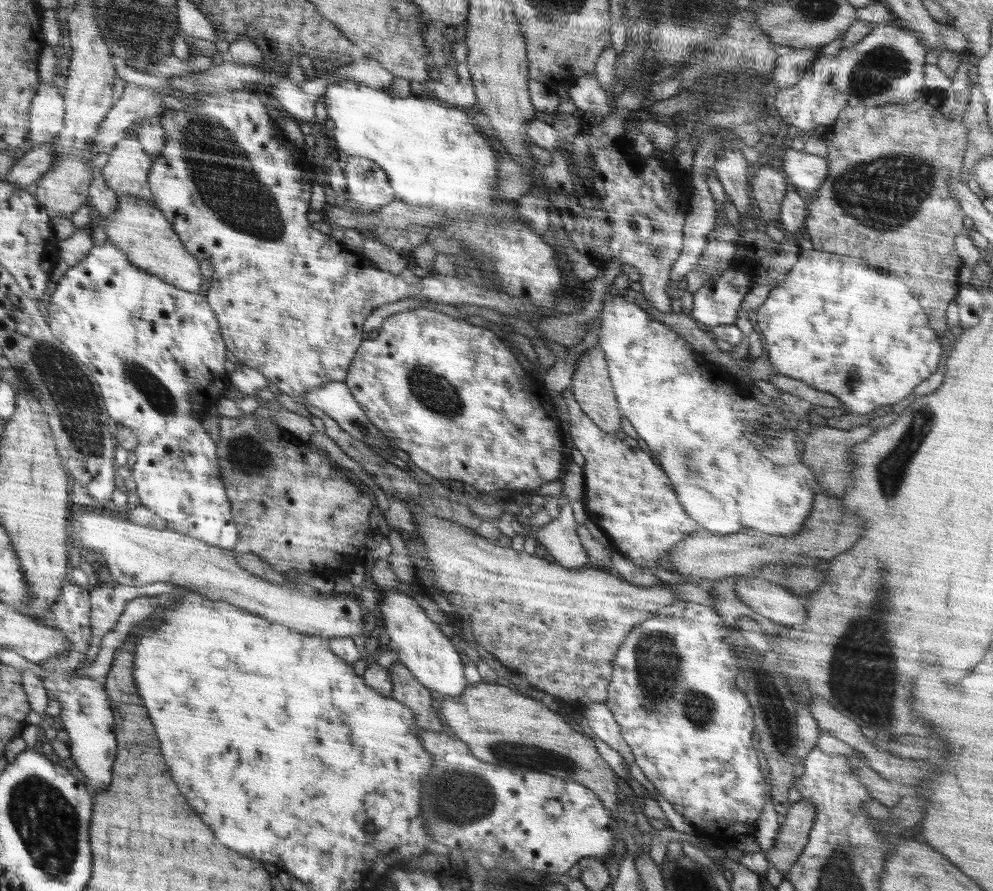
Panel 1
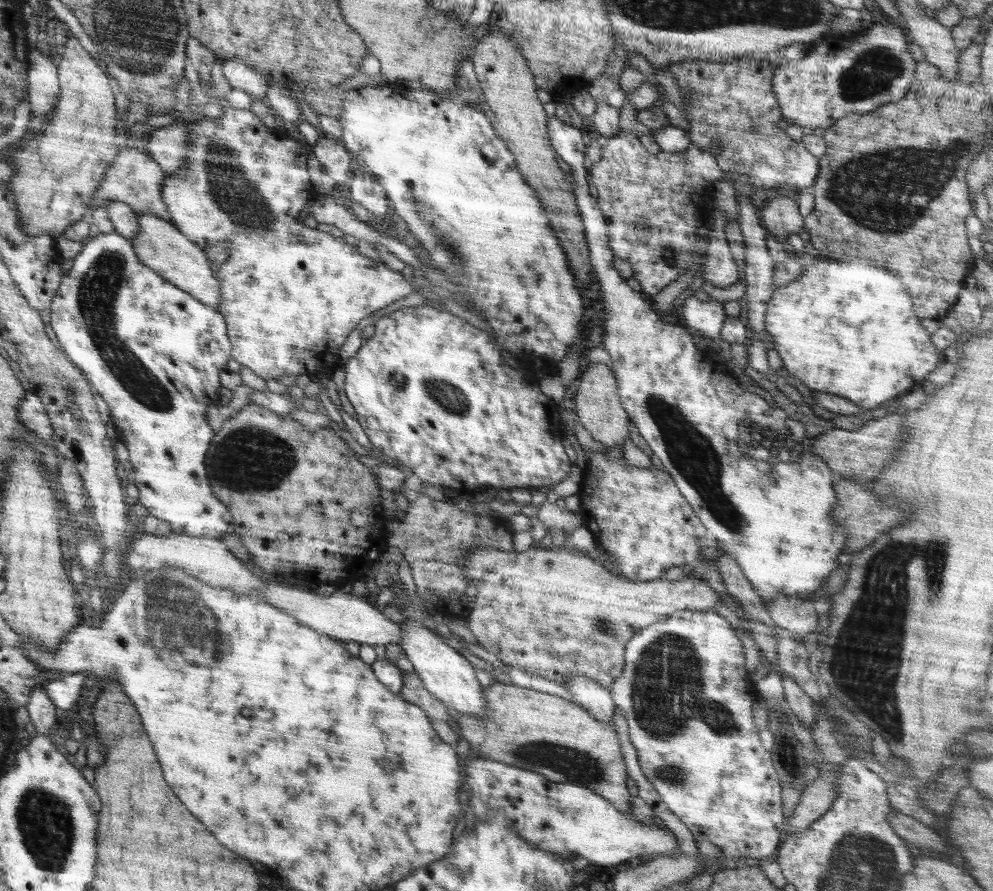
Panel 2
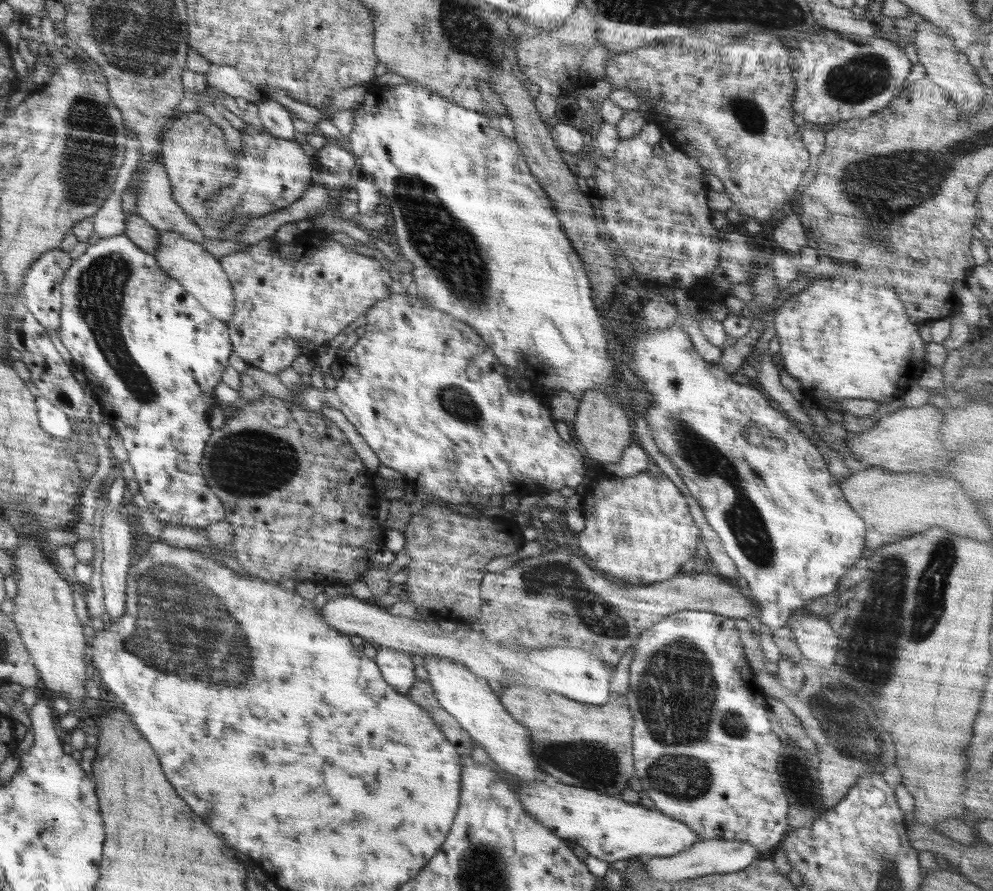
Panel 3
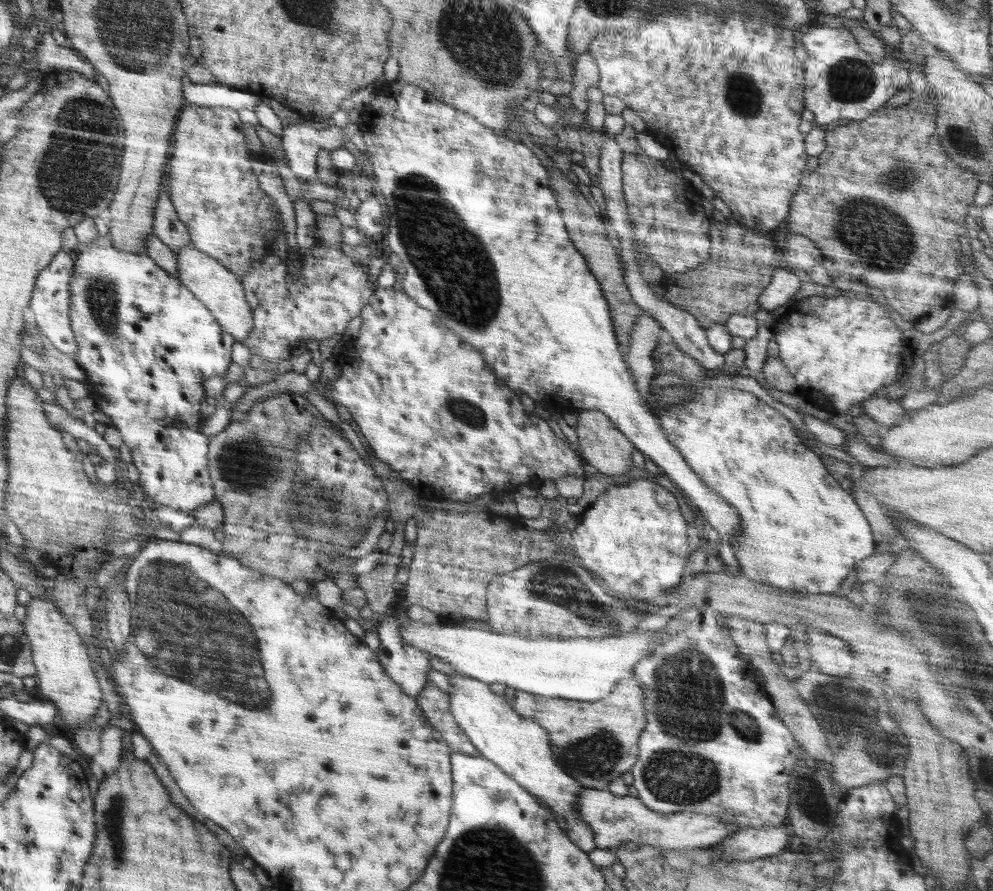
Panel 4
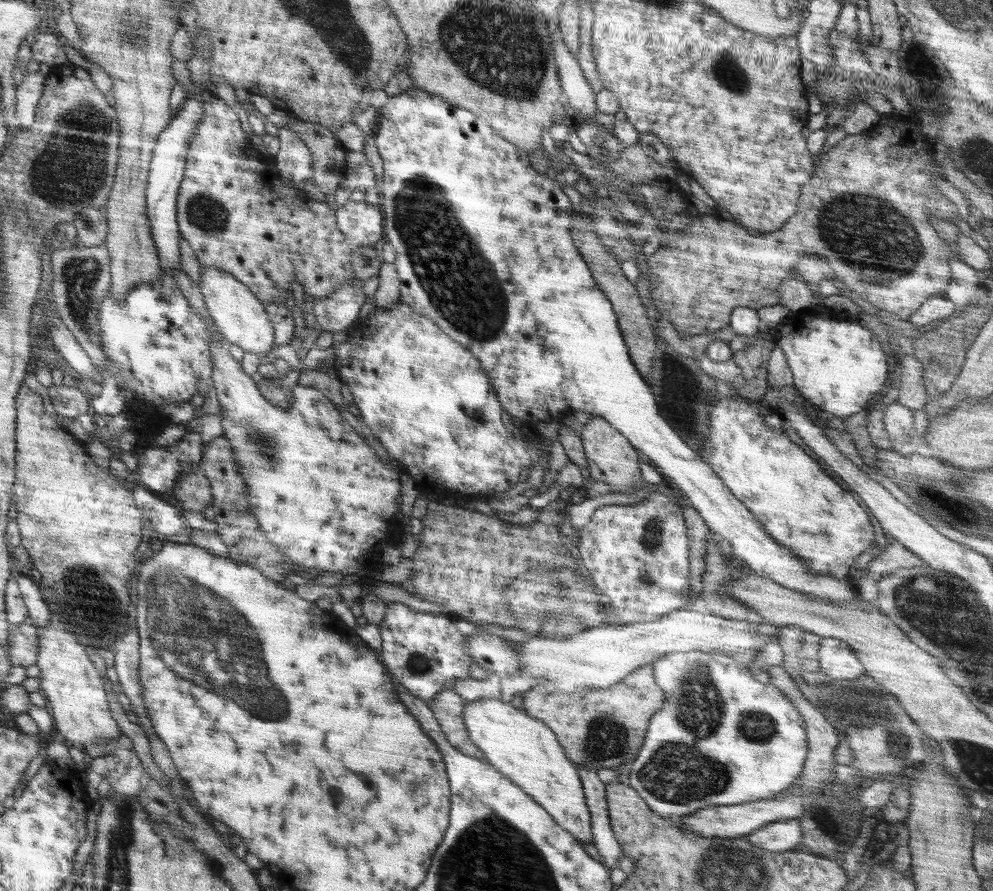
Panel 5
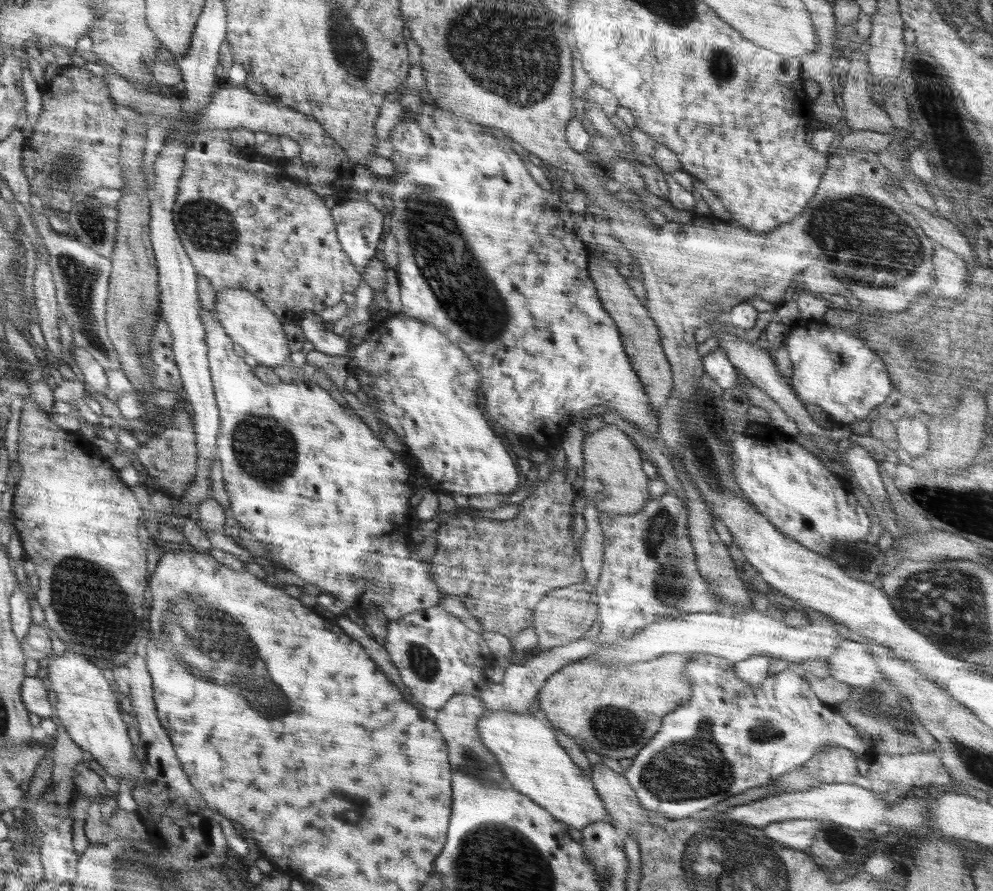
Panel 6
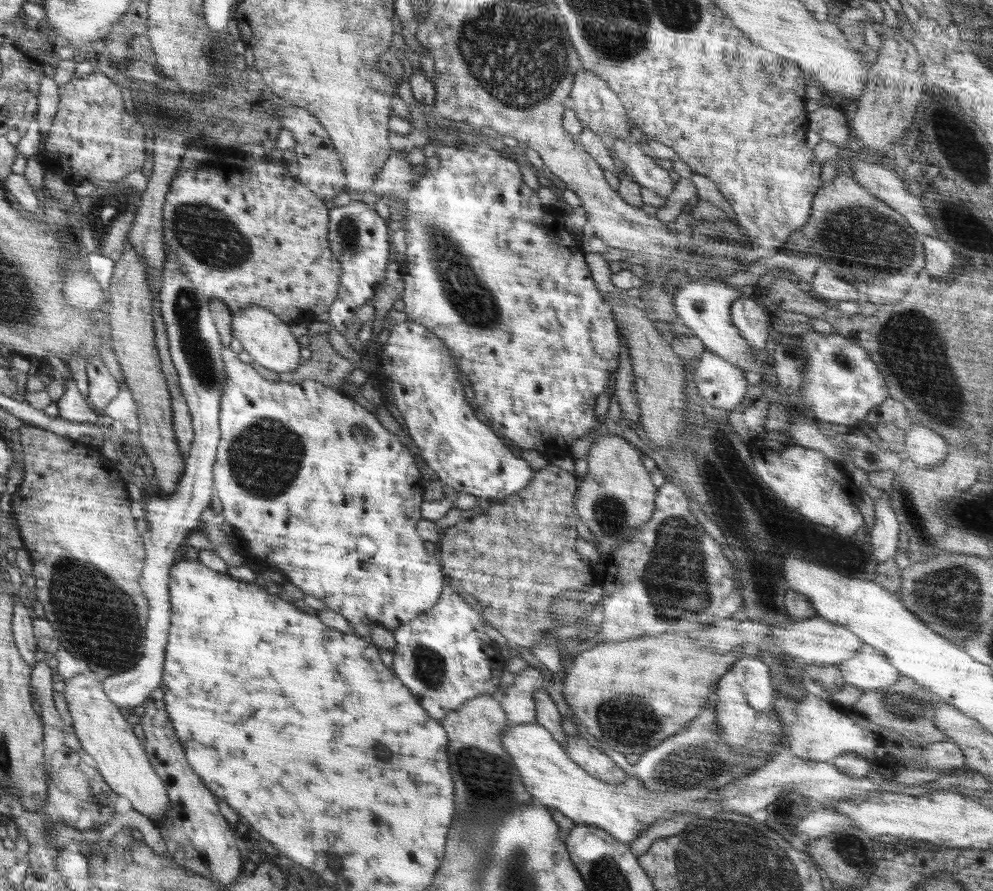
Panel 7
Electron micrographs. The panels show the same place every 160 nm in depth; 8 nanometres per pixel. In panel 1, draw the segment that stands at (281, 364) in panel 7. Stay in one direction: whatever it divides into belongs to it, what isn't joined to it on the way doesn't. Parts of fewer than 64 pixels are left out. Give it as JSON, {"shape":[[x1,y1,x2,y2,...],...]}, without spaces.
{"shape":[[121,196,117,204,118,208,106,218,98,216,95,211,93,224,102,225,106,239,128,256,130,264,153,273,185,292,199,293,202,290,202,278,205,277,202,276,201,266,198,266,198,259,186,252,179,236,172,231,170,223,155,207,155,203,142,197]]}

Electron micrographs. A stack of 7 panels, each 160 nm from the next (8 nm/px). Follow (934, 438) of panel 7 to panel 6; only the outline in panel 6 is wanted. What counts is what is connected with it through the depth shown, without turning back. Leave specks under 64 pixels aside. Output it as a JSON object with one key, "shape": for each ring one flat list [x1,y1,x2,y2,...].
{"shape":[[923,417,899,418,894,422,894,428,900,448,912,457,927,451,930,433]]}

